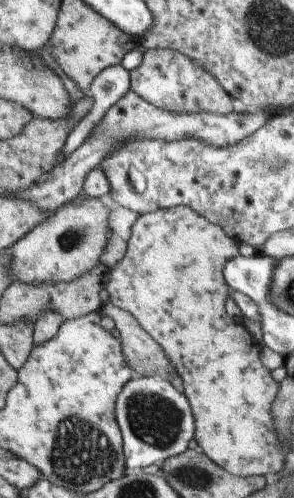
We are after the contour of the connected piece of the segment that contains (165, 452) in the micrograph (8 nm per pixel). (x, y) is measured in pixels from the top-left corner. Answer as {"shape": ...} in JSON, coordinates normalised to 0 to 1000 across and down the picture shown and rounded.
{"shape":[[[452,755],[401,795],[395,841],[418,878],[429,952],[476,950],[493,938],[548,934],[558,924],[626,910],[667,865],[667,839],[626,789],[602,785],[575,763],[548,763],[537,755]]]}

